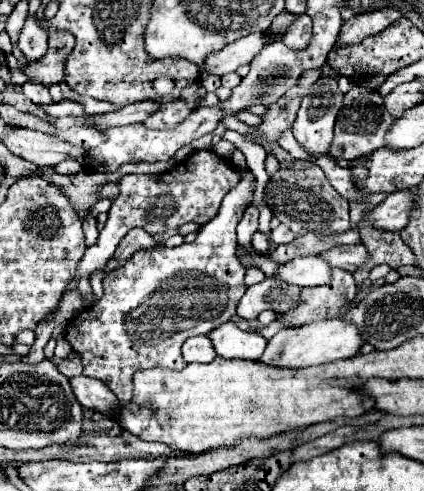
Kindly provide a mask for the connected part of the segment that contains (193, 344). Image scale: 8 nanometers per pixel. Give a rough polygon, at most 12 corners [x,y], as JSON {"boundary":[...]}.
{"boundary":[[207,336],[189,338],[183,344],[183,358],[199,364],[215,360]]}

